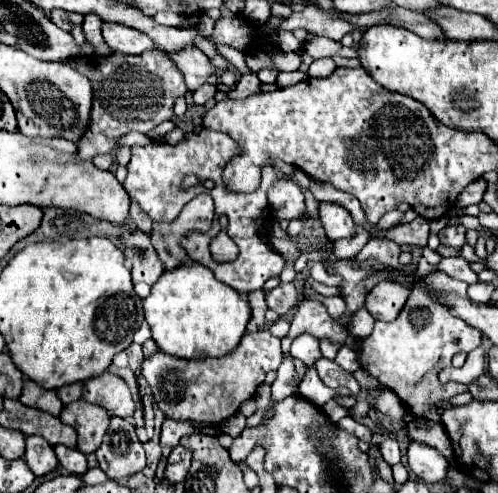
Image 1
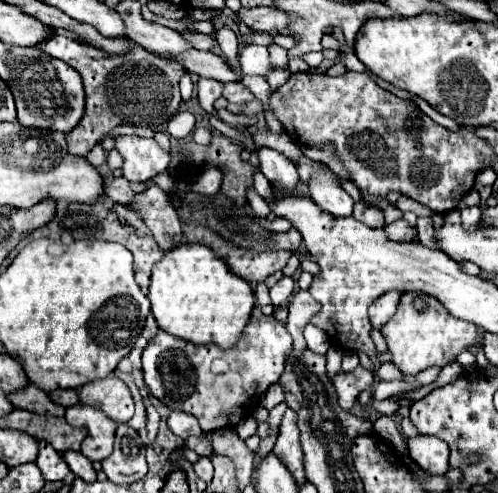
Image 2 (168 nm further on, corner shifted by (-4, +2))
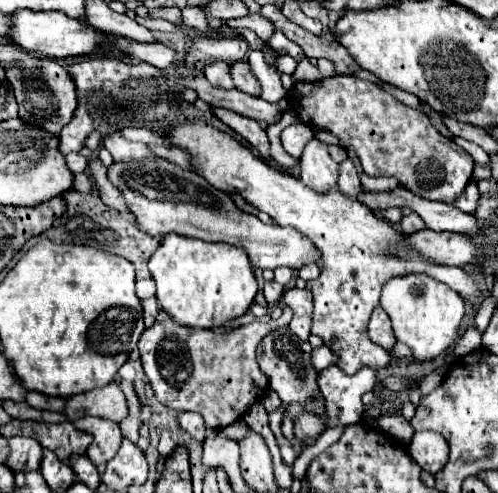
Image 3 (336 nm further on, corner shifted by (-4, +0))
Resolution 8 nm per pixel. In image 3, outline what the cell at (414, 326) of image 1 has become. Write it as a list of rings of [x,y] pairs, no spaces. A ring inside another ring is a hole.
[[[406,275],[390,279],[380,297],[380,305],[392,319],[394,337],[412,349],[412,357],[418,363],[426,363],[448,351],[460,337],[464,321],[464,301],[456,291],[450,291],[444,283],[430,279],[428,275]]]

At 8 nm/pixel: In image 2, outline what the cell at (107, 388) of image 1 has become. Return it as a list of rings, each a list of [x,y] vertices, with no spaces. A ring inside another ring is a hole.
[[[116,375],[92,381],[78,389],[80,403],[102,409],[116,423],[128,423],[134,415],[134,401],[130,389]]]

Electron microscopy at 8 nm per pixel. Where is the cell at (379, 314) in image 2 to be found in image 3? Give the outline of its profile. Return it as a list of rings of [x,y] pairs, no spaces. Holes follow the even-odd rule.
[[[380,305],[372,311],[370,323],[368,323],[368,337],[376,345],[384,347],[386,351],[390,351],[390,347],[396,343],[394,333],[392,333],[392,327],[390,327],[390,317],[386,315],[386,311]]]

